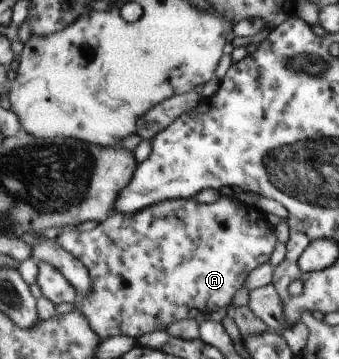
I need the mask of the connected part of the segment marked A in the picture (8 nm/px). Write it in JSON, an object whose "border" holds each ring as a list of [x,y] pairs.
{"border":[[[221,196],[217,200],[214,200],[212,204],[198,204],[193,199],[171,199],[158,202],[154,206],[148,206],[140,212],[134,212],[134,214],[124,214],[124,212],[115,212],[108,221],[98,223],[93,230],[82,231],[80,230],[66,230],[60,232],[56,238],[58,244],[68,250],[68,252],[74,254],[82,263],[88,268],[90,277],[92,278],[92,284],[94,284],[94,290],[92,294],[88,296],[77,296],[75,287],[66,279],[66,276],[53,266],[51,263],[43,262],[42,260],[36,261],[38,267],[37,285],[40,287],[43,297],[52,300],[57,306],[63,303],[74,303],[77,305],[77,310],[87,316],[90,320],[92,329],[103,340],[110,339],[111,337],[118,336],[132,336],[132,338],[140,339],[144,334],[152,333],[158,330],[167,330],[172,324],[176,323],[176,320],[194,319],[198,314],[208,314],[208,312],[214,312],[218,308],[224,308],[228,306],[228,302],[232,300],[232,296],[236,294],[236,290],[244,284],[248,272],[252,272],[252,268],[258,268],[262,266],[272,248],[274,248],[274,242],[277,242],[274,238],[274,234],[268,230],[269,224],[266,224],[266,220],[262,218],[262,212],[258,208],[248,208],[248,205],[240,202],[237,199],[229,199],[228,197]]]}

